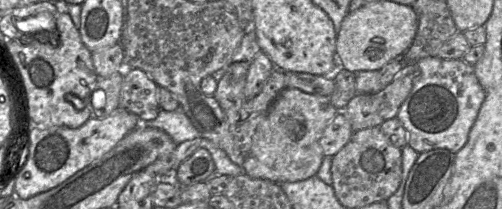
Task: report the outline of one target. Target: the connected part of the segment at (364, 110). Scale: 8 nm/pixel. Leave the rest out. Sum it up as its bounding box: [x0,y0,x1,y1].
[343,63,418,131]

